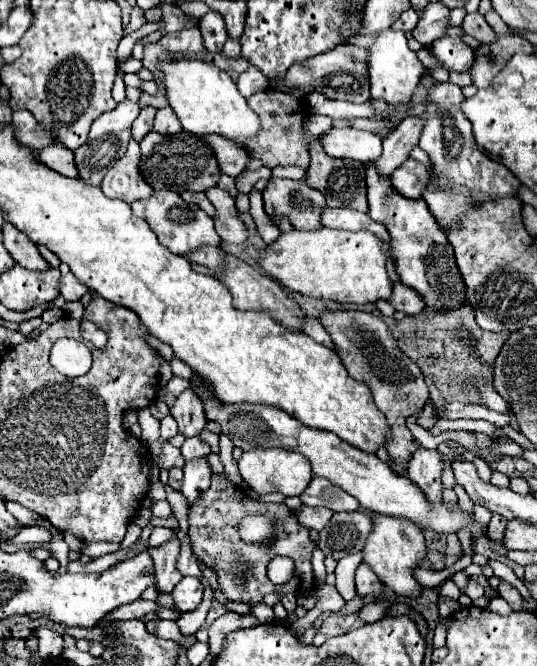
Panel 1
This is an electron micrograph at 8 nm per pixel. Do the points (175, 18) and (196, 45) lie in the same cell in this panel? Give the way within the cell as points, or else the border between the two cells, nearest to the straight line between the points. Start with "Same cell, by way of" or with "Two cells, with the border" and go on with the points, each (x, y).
Two cells, with the border (166, 33), (174, 33), (188, 28), (199, 27)

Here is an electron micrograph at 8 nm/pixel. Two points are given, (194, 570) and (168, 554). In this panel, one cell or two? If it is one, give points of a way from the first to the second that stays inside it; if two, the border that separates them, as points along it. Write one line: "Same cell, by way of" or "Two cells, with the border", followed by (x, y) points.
Two cells, with the border (176, 536), (179, 537), (181, 548), (177, 567), (178, 570), (182, 573), (183, 577)

